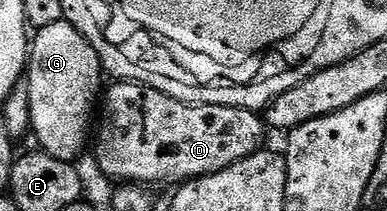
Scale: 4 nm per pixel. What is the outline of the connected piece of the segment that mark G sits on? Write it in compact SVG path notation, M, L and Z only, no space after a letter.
M66 19L33 33L24 80L30 83L30 128L42 152L54 159L77 161L92 132L92 117L104 88L102 78L104 71L98 49Z

